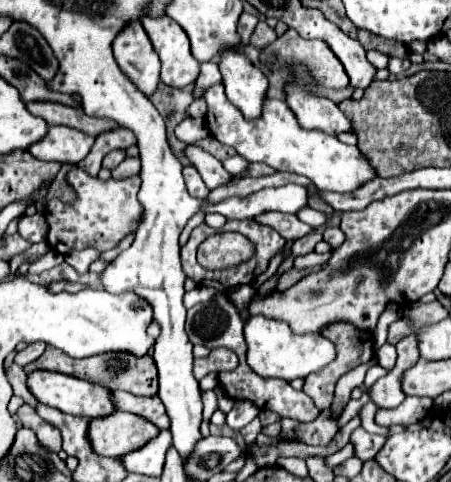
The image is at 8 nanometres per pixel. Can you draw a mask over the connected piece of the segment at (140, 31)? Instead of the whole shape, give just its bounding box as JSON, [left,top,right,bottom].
[114,22,160,96]

